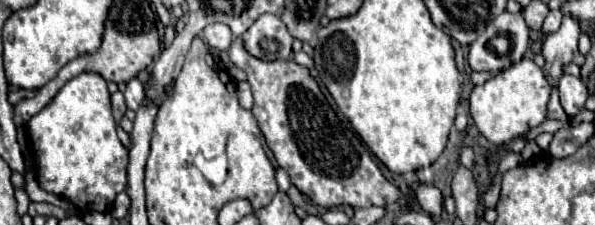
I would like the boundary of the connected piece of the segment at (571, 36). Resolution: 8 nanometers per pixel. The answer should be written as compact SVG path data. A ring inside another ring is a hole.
M565 17L559 31L545 35L541 51L541 55L545 57L543 73L551 87L557 87L559 77L563 75L563 67L573 61L573 55L577 53L579 33L579 21Z

